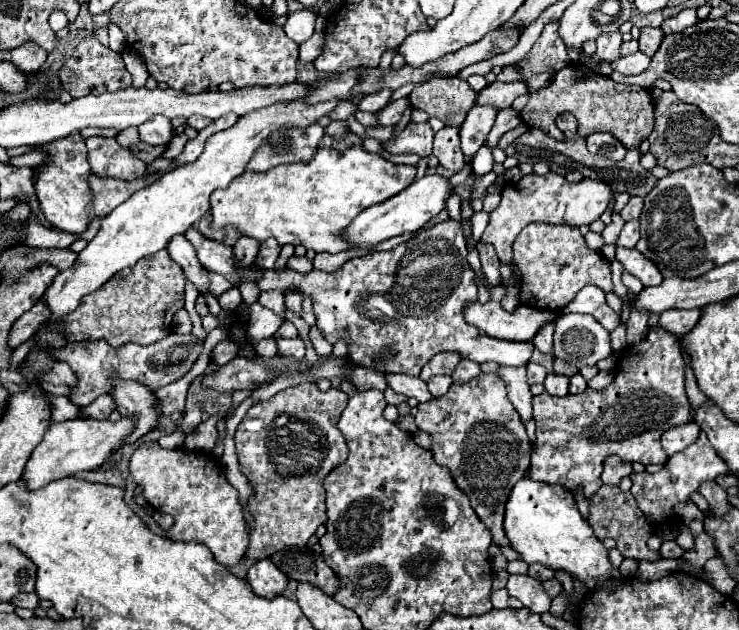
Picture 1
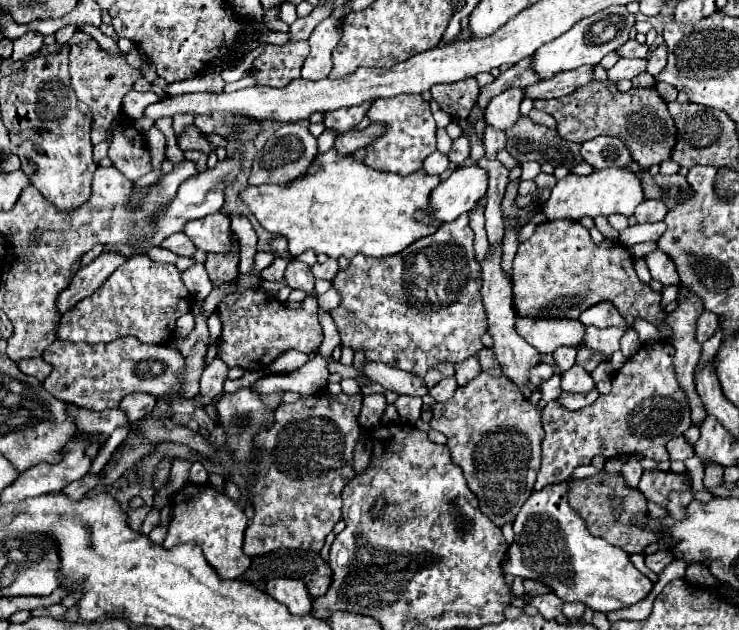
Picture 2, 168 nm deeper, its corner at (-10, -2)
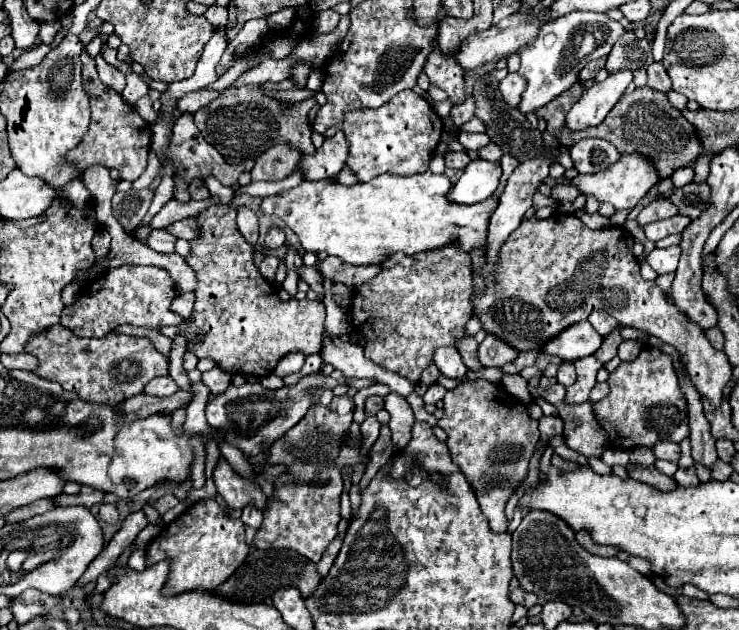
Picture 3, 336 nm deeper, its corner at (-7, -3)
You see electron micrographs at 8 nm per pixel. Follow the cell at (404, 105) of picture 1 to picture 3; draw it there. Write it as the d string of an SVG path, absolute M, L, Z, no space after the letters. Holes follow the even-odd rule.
M337 131L333 137L325 139L325 143L315 151L315 155L303 155L299 169L305 175L305 179L319 181L337 175L345 161L347 161L347 139L343 131Z

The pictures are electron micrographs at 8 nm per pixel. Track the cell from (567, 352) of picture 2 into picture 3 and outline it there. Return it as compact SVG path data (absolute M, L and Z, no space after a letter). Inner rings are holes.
M563 361L561 365L559 365L559 373L557 373L557 381L561 383L561 385L571 385L573 381L575 381L575 367L573 367L573 363L571 361Z

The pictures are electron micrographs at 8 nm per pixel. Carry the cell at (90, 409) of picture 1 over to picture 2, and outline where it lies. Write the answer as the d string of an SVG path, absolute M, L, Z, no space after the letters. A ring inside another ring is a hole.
M128 394L128 398L124 398L120 408L128 410L128 418L132 418L132 424L134 424L142 420L148 412L152 412L156 402L158 398L154 394Z

